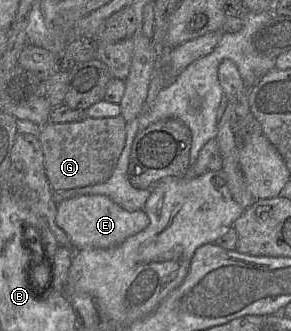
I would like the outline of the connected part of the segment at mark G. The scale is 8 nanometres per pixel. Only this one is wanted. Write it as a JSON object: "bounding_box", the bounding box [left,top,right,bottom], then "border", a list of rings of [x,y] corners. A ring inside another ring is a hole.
{"bounding_box":[38,115,127,193],"border":[[[119,115],[42,125],[38,138],[44,156],[45,173],[54,193],[106,182],[124,148],[127,123]]]}

